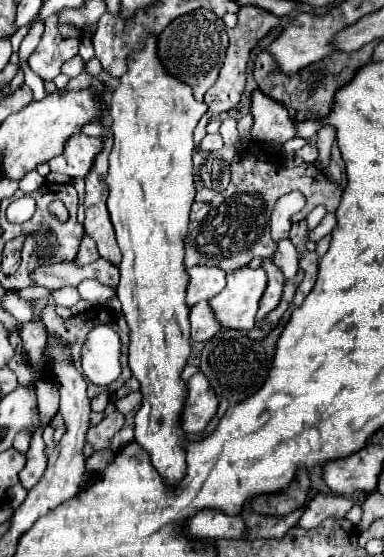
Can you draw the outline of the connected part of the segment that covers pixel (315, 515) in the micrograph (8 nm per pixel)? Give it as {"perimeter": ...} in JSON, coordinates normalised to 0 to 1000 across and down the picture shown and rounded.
{"perimeter":[[[826,887],[794,912],[789,926],[779,930],[784,948],[820,948],[846,930],[893,930],[904,916],[919,908],[919,898],[872,887]]]}

